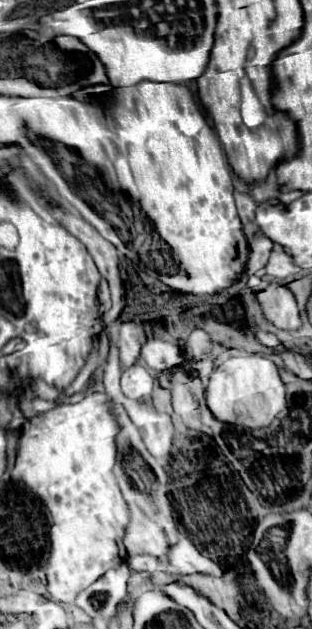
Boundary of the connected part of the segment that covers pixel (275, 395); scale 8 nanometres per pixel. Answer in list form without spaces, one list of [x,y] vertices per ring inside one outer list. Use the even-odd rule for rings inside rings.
[[[261,354],[225,360],[211,372],[205,396],[211,414],[219,422],[243,428],[263,428],[285,408],[285,384],[281,382],[275,364]]]

